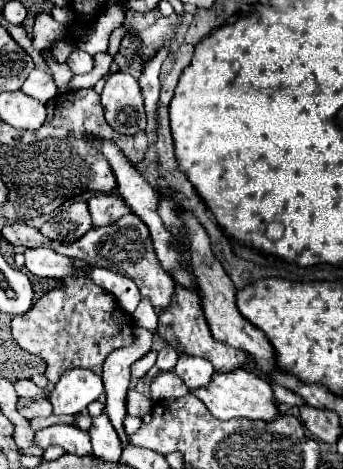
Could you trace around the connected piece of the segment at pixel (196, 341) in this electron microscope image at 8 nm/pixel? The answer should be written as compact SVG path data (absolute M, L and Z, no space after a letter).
M176 283L174 287L174 299L172 299L172 305L178 307L178 313L164 313L158 317L160 321L160 327L158 327L158 333L166 339L166 343L170 345L178 345L180 353L188 353L188 355L198 355L198 357L204 357L208 359L216 371L232 371L232 369L238 369L242 367L248 357L246 353L242 351L236 351L234 347L230 345L224 345L224 343L218 343L212 333L210 333L210 327L206 323L206 317L204 317L204 311L202 311L202 305L200 305L200 299L198 299L198 291L196 289L188 289L188 287L182 287Z

